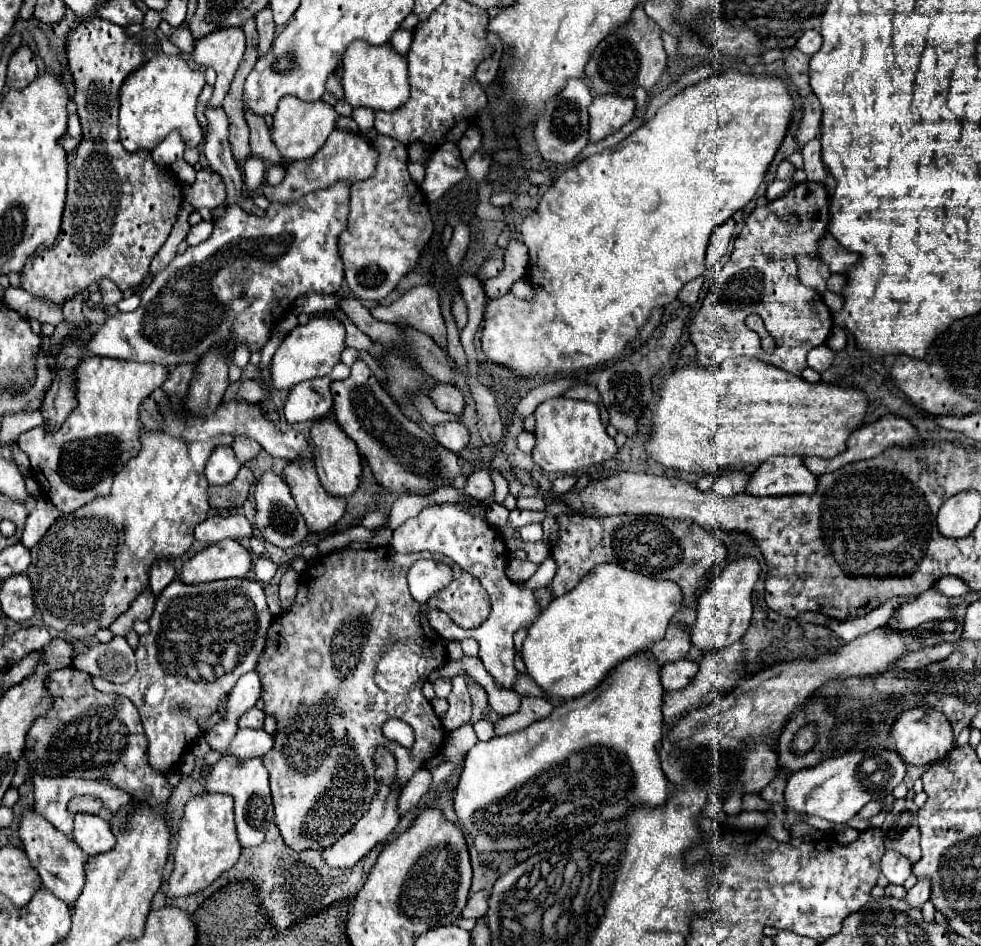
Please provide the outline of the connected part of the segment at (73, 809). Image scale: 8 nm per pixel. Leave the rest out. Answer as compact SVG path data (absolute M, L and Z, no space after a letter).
M75 796L69 802L69 812L77 814L77 812L87 812L87 814L99 814L103 808L103 802L95 796Z

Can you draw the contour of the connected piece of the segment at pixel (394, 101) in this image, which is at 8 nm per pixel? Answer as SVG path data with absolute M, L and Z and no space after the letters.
M353 42L347 48L343 58L343 90L345 98L353 108L367 106L373 110L397 110L409 100L409 72L407 72L407 58L397 54L391 44L387 46L367 46L367 42Z

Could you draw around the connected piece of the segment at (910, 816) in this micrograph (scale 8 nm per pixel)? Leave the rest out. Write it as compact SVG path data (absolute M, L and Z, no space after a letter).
M889 810L885 814L885 822L881 826L885 848L893 848L893 850L901 852L911 862L917 862L921 858L919 828L917 828L915 818L917 818L917 814L909 812L909 810L903 810L903 812Z

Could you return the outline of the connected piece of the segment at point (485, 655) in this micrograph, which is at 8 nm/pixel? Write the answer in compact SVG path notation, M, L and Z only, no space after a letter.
M469 498L467 502L447 502L447 504L433 504L423 508L417 516L405 520L397 530L393 530L391 536L391 548L395 552L411 554L411 552L437 552L451 558L455 564L459 564L465 572L473 574L481 586L491 596L491 616L481 624L479 628L465 630L455 626L451 618L447 618L441 610L429 610L427 618L429 624L435 628L435 632L445 640L463 640L463 638L475 638L479 642L479 658L485 666L485 670L493 676L495 684L505 690L513 690L517 682L517 670L513 666L515 648L513 648L513 634L521 628L531 628L531 624L539 618L541 606L535 596L535 590L525 588L521 582L511 582L503 570L505 570L505 544L501 548L501 536L499 532L487 522L487 506L483 500Z

